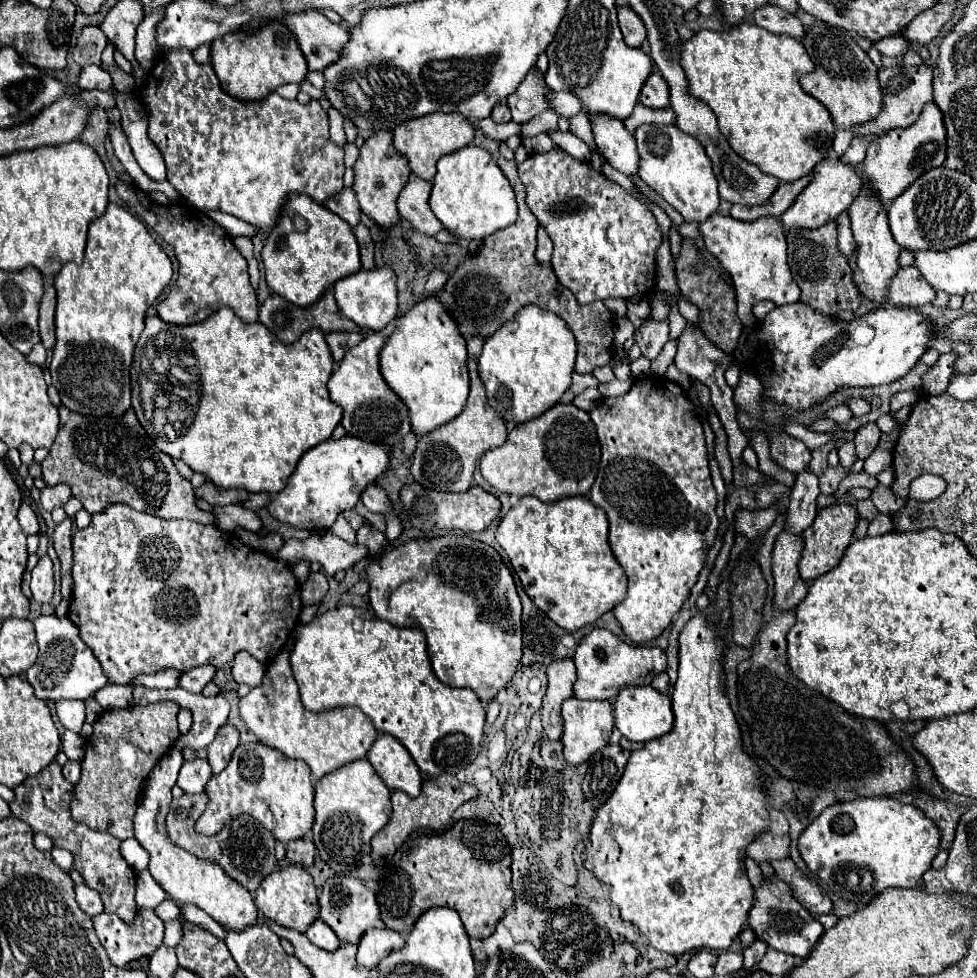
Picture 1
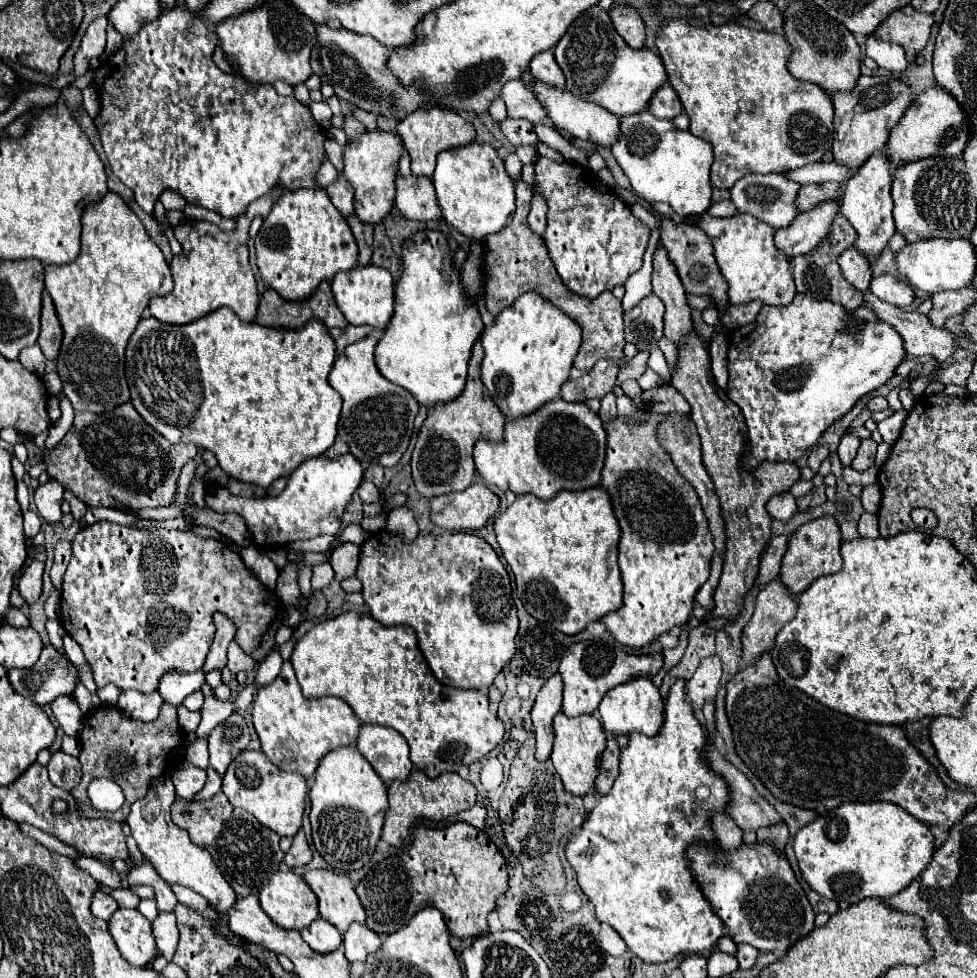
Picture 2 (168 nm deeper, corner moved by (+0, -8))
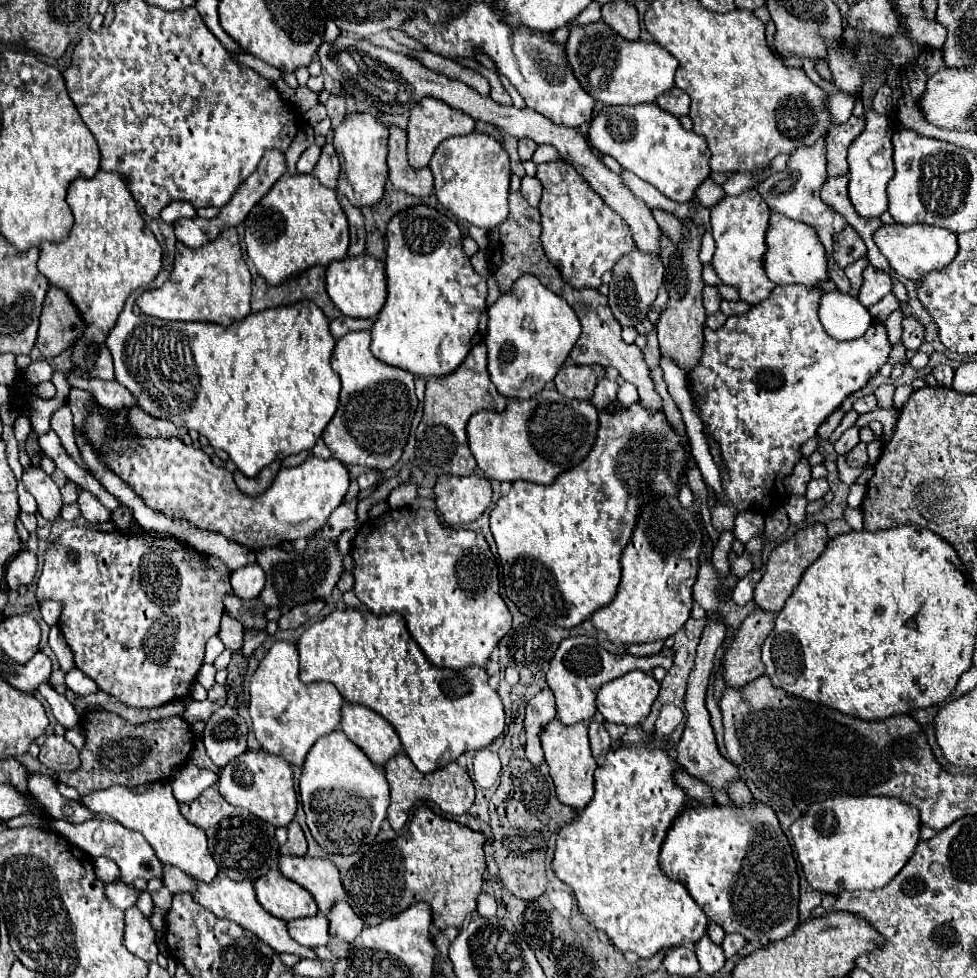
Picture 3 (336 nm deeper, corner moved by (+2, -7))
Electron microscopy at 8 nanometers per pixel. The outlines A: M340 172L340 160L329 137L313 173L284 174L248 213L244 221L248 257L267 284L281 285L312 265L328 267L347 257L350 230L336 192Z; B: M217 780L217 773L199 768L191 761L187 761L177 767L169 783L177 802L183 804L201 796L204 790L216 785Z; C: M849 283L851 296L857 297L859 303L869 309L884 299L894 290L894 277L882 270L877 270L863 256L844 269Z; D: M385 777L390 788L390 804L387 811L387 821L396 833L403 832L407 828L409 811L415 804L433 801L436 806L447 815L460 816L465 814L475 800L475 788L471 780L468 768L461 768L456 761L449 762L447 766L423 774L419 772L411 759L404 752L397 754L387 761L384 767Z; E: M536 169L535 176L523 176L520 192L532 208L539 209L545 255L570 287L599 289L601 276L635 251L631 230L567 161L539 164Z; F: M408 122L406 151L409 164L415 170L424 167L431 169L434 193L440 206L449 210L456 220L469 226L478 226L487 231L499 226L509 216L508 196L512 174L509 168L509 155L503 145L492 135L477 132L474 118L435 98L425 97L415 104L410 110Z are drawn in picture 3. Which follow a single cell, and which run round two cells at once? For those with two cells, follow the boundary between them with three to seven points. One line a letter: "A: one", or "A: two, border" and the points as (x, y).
A: two, border (313, 173), (321, 183), (335, 191)
B: one
C: two, border (869, 263), (863, 269), (863, 278), (858, 294), (855, 296)
D: one
E: two, border (535, 175), (541, 185), (541, 197), (538, 201), (538, 207)
F: two, border (475, 131), (464, 135), (447, 137), (434, 150), (428, 161), (428, 166)

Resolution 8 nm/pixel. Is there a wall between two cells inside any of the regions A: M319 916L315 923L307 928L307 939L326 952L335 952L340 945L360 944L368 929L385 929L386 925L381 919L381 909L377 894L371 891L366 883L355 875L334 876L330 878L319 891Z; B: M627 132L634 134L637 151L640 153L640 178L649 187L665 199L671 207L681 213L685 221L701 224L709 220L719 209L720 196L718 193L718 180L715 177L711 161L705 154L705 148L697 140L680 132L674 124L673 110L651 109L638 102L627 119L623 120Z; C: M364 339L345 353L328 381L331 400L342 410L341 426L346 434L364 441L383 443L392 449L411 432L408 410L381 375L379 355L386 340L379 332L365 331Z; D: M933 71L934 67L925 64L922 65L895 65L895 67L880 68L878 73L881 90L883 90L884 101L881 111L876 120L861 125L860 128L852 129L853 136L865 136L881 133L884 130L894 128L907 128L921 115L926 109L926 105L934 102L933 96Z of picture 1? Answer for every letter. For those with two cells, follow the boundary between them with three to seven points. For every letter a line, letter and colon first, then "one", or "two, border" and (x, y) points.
A: two, border (318, 918), (334, 932), (340, 944)
B: two, border (673, 124), (641, 124), (636, 129), (635, 134)
C: one
D: one

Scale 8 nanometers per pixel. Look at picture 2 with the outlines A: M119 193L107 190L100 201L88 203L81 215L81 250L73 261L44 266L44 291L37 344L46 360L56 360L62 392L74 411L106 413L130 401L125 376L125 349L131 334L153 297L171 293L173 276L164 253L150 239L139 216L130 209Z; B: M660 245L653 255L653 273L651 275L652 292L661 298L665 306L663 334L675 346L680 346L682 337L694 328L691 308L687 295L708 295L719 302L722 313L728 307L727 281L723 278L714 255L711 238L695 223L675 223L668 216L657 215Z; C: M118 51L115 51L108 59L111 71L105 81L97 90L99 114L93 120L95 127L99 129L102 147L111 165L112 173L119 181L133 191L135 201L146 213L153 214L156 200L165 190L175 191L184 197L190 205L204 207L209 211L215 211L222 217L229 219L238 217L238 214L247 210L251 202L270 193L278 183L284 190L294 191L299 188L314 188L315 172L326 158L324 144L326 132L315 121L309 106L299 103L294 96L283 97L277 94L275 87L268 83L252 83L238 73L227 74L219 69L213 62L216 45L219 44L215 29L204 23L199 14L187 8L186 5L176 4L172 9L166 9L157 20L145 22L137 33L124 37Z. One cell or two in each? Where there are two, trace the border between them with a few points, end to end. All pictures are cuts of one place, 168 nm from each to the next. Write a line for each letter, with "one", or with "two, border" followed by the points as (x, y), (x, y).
A: two, border (44, 290), (48, 292), (52, 299), (63, 333), (56, 359)
B: two, border (660, 245), (666, 251), (668, 258), (676, 269), (682, 287), (688, 293)
C: one

